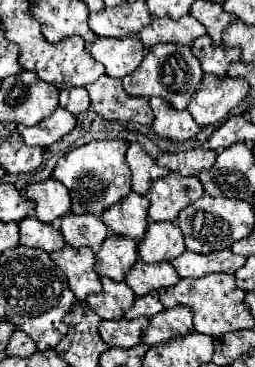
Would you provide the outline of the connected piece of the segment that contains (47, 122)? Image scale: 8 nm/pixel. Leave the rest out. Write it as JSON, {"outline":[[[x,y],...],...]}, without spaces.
{"outline":[[[57,107],[47,119],[43,119],[37,127],[25,127],[25,125],[17,125],[17,131],[21,133],[23,141],[27,145],[39,145],[39,147],[49,147],[55,141],[59,141],[61,137],[65,137],[67,133],[73,131],[75,127],[75,115],[71,115],[69,111]]]}

